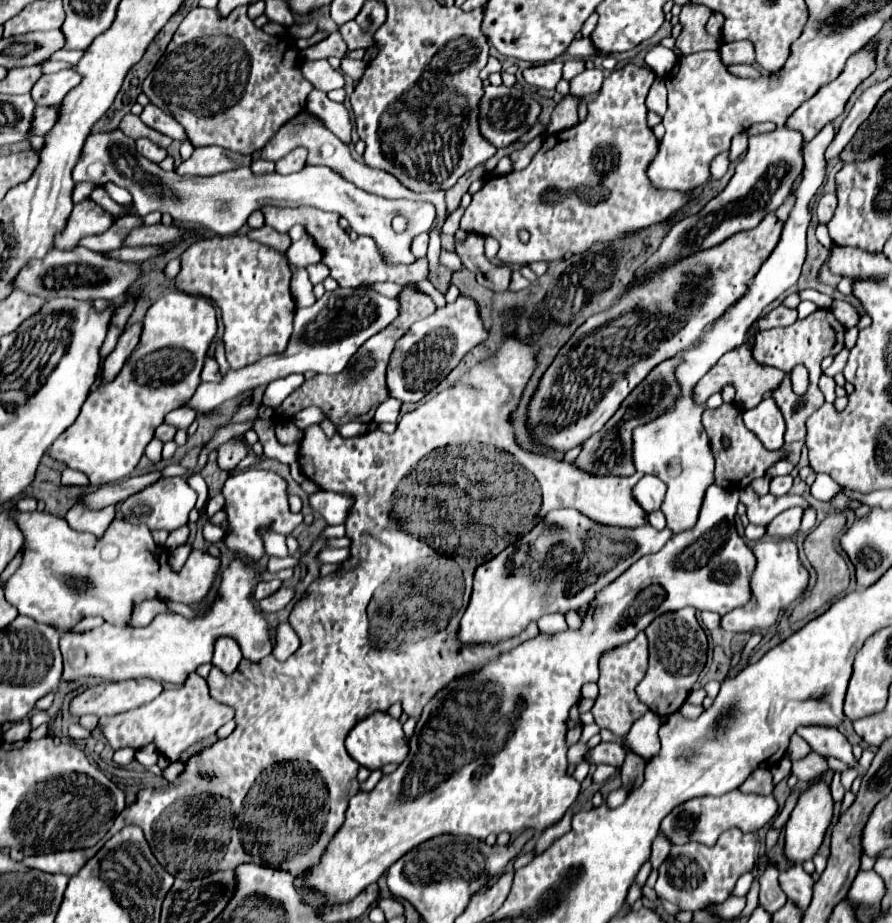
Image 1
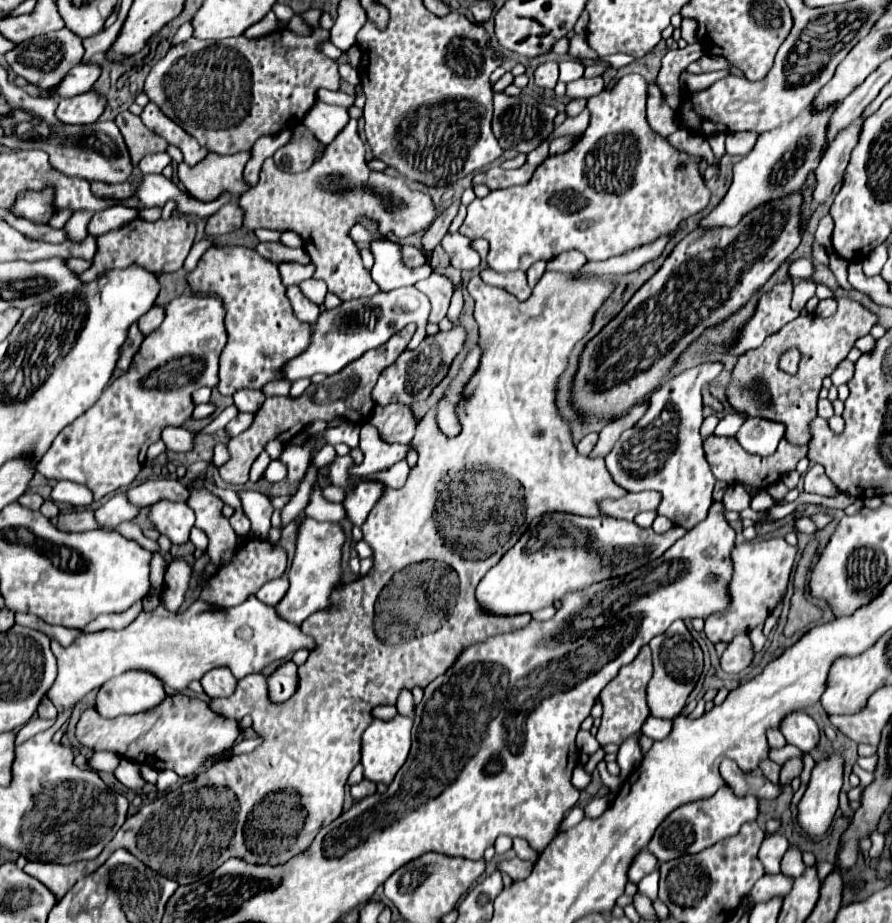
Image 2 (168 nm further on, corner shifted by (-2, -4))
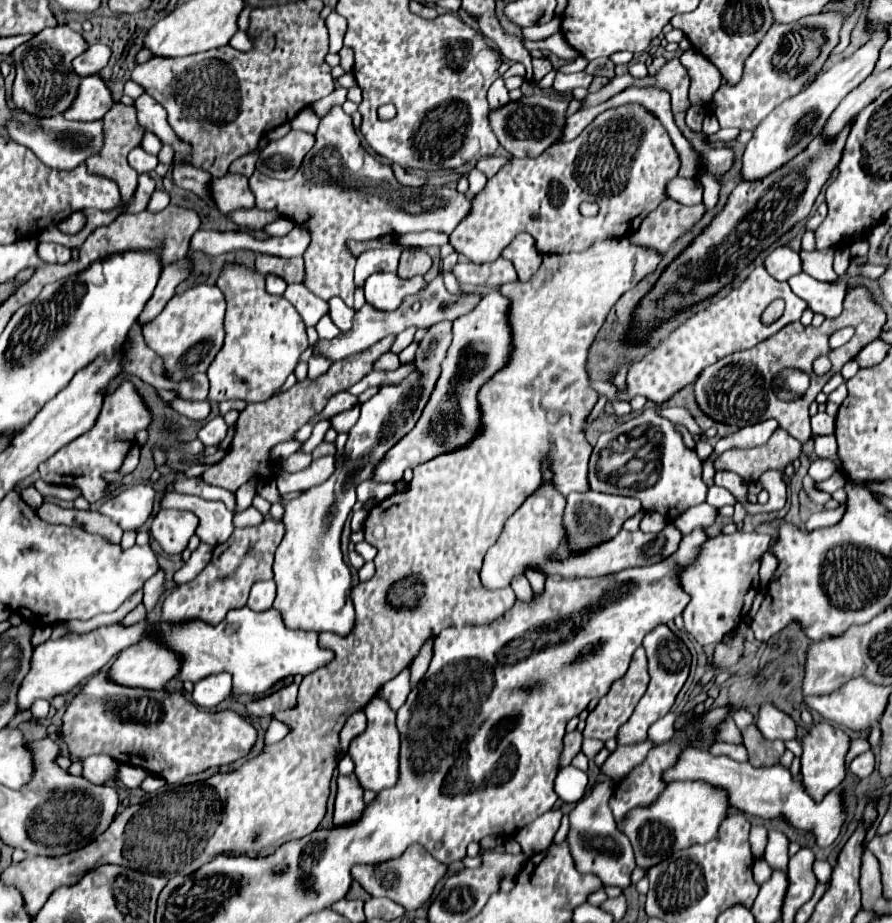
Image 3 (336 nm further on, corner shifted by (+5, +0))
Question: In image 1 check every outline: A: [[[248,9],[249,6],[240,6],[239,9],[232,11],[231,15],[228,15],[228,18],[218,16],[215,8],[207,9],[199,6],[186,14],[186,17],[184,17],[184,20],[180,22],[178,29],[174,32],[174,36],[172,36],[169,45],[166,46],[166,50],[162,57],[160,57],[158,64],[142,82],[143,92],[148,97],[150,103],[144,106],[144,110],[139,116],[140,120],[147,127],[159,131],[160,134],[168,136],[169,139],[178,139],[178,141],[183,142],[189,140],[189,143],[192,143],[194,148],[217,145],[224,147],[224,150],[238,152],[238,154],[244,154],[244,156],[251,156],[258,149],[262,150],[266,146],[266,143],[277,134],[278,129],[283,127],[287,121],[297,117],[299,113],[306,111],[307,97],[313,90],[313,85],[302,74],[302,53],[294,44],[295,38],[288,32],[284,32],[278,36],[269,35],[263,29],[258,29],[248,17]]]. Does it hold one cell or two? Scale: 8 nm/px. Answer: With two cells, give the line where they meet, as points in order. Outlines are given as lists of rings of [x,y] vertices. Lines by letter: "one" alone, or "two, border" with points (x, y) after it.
A: two, border (150, 103), (167, 112), (183, 128), (187, 139)

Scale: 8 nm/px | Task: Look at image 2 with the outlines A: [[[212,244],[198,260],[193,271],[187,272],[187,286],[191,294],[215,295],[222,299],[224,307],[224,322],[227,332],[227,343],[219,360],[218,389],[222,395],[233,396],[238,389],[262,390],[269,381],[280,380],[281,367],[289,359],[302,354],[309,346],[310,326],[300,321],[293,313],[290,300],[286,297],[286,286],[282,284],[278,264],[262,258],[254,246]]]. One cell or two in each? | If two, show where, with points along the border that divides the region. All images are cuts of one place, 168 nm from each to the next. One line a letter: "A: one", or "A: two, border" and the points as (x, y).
A: one

